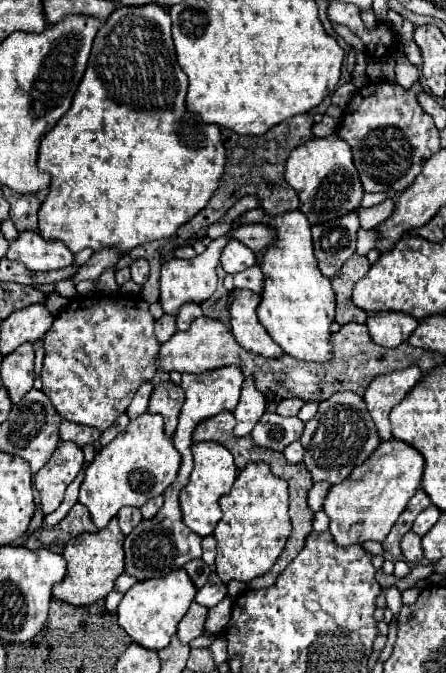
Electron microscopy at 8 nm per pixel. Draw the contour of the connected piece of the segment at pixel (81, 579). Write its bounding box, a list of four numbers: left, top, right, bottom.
[53,518,123,606]

